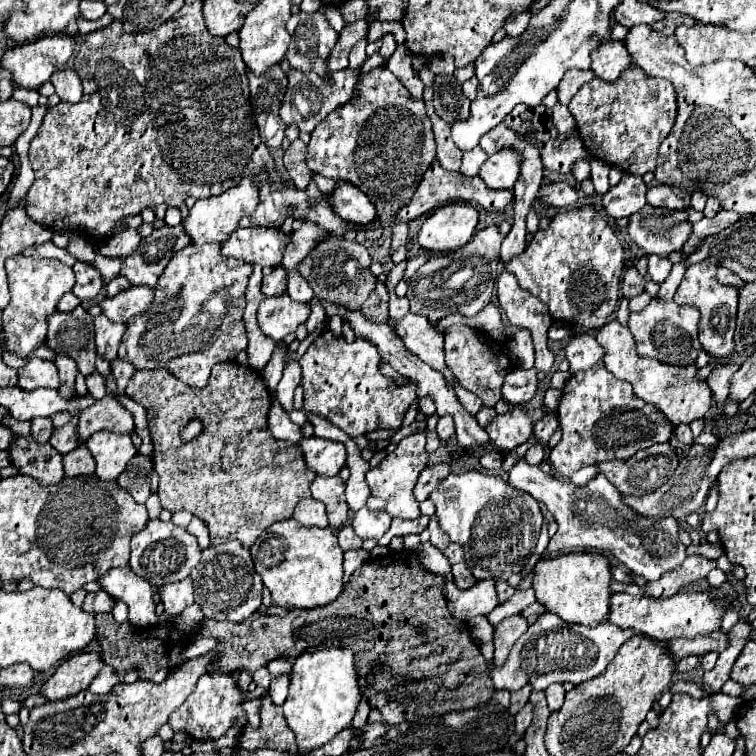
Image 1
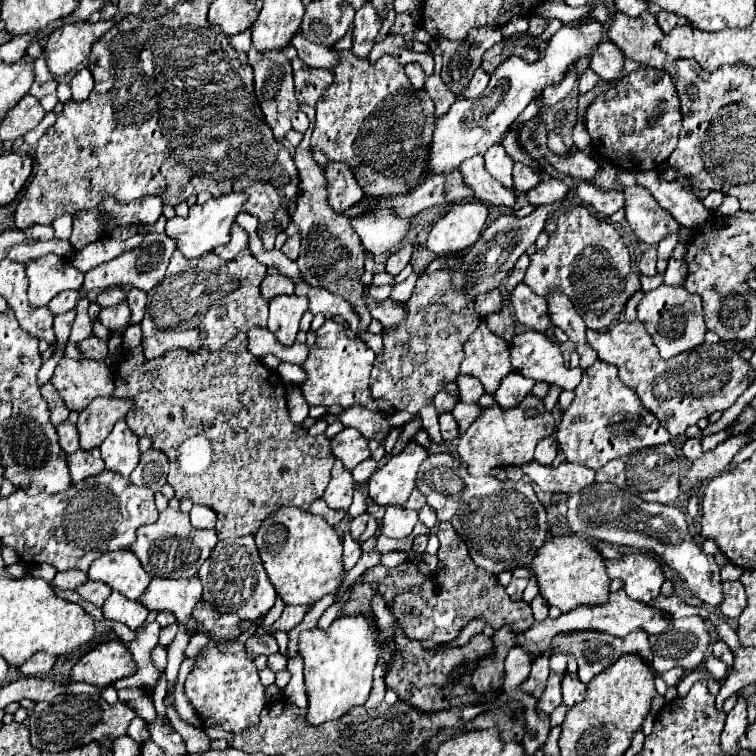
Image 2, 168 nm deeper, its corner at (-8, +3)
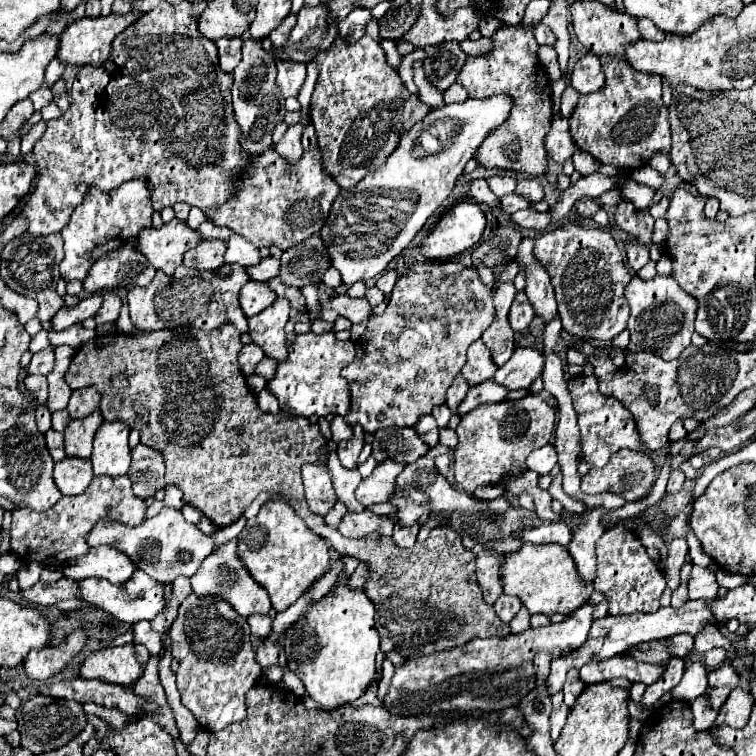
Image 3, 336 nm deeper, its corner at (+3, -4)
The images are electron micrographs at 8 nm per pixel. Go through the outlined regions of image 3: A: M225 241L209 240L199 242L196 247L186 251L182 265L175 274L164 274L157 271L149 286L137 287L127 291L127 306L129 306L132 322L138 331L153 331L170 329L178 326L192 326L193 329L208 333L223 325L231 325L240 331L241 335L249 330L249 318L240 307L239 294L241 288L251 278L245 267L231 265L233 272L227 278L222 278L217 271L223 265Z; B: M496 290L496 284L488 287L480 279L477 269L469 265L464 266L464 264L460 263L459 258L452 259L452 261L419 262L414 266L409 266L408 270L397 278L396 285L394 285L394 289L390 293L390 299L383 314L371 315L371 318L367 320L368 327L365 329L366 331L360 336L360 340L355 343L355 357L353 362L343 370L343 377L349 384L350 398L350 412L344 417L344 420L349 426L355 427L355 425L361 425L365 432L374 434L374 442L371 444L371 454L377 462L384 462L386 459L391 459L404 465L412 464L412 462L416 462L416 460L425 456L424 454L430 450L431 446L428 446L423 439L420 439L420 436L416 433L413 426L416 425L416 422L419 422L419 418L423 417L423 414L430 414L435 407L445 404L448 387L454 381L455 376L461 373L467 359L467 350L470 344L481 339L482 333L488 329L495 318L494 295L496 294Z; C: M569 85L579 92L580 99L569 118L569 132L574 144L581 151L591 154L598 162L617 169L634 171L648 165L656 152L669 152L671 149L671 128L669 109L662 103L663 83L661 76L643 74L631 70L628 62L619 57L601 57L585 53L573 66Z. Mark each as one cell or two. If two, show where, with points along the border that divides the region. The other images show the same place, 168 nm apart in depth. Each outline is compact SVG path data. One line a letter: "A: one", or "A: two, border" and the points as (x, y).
A: two, border (182, 265), (202, 270), (217, 270)
B: two, border (412, 427), (391, 426), (389, 428), (379, 428), (374, 434)
C: two, border (600, 58), (599, 62), (604, 76), (603, 85), (596, 91), (581, 95)

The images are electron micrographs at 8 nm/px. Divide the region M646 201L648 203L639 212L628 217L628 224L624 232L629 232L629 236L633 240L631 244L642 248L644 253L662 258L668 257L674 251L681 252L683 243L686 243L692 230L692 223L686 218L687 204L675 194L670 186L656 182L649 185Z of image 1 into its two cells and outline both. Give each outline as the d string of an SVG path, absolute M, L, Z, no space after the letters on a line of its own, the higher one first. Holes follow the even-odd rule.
M654 182L649 185L646 192L646 201L650 206L661 207L666 210L688 210L687 204L666 184Z
M647 203L639 212L628 217L628 224L624 232L629 232L633 240L631 244L642 248L644 253L666 258L671 252L681 252L683 243L686 243L687 237L690 236L692 223L686 217L687 211L666 210Z

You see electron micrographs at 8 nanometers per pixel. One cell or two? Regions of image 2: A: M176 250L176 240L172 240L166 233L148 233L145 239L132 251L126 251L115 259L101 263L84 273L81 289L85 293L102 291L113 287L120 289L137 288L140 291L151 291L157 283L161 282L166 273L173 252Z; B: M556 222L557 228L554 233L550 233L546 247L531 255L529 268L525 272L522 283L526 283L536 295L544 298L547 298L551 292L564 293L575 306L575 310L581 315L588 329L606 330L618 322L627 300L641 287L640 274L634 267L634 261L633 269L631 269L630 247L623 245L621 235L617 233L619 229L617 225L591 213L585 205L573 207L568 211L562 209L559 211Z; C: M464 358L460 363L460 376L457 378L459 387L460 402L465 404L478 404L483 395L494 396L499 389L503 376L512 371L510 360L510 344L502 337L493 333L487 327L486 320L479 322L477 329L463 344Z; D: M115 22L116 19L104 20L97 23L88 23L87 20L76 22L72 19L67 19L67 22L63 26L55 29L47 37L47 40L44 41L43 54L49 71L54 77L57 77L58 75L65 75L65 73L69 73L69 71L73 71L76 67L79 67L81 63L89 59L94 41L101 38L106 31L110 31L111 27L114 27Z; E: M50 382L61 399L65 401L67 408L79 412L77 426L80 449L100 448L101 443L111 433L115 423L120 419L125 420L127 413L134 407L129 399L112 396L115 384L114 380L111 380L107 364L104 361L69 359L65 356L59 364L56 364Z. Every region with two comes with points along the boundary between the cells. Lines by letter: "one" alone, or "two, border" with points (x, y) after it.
A: one
B: one
C: two, border (460, 375), (468, 374), (474, 376), (482, 385), (485, 394)
D: one
E: two, border (111, 396), (95, 398), (79, 412)

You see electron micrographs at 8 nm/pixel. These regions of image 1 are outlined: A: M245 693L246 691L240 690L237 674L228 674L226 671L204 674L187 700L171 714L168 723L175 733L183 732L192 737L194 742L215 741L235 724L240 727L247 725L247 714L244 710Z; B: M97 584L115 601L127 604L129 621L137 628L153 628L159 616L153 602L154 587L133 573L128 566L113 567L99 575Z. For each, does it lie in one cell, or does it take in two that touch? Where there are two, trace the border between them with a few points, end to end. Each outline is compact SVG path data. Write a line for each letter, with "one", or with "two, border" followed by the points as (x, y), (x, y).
A: one
B: one

